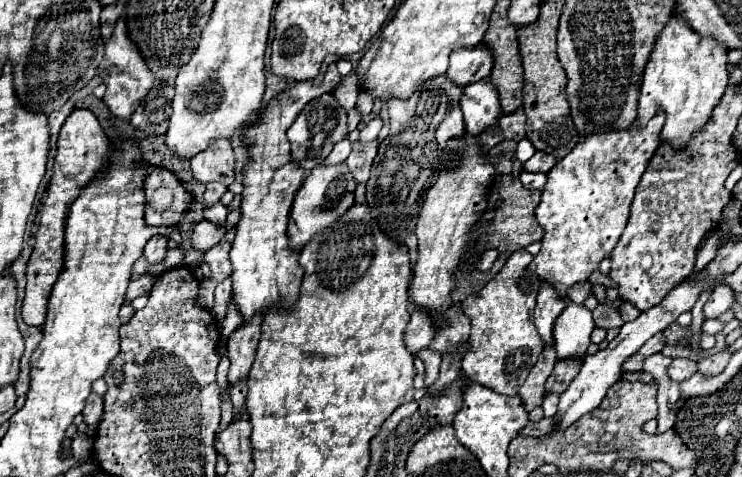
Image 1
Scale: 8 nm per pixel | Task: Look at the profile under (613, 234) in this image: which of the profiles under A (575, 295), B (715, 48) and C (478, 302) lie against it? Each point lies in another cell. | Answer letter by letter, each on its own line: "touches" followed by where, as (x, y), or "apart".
A: touches (574, 284)
B: touches (651, 118)
C: touches (534, 271)

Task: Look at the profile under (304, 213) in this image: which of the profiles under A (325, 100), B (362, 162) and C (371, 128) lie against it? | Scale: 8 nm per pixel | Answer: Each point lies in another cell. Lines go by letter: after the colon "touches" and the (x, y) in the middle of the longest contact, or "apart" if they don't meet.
A: touches (315, 166)
B: touches (351, 172)
C: apart

